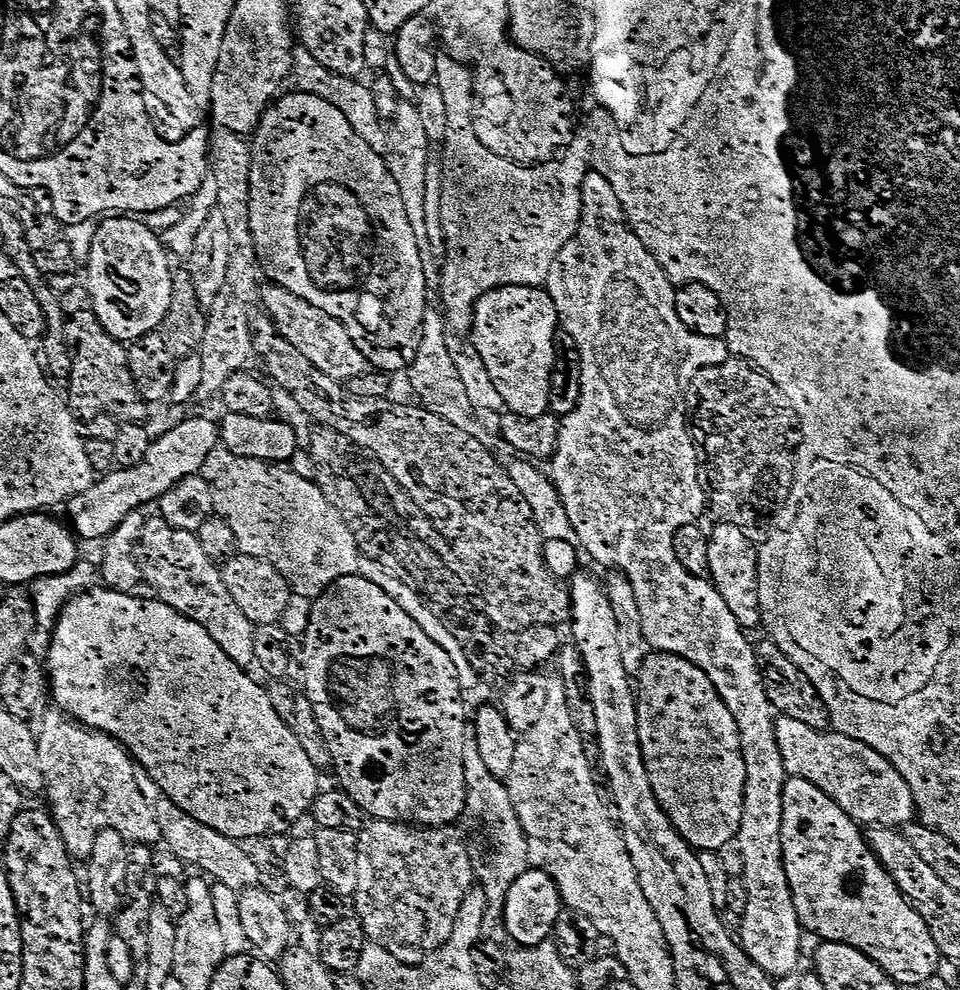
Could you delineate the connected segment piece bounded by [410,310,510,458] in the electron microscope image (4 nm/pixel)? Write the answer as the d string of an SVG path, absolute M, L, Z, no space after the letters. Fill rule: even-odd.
M435 310L425 312L424 326L420 330L418 343L414 348L416 357L413 360L411 357L410 360L412 388L417 396L415 399L428 411L438 414L438 418L450 422L450 426L458 426L458 430L466 430L466 434L470 434L476 440L482 440L497 457L504 458L504 455L509 455L510 452L508 443L501 440L499 435L488 436L487 430L480 425L480 420L476 417L478 409L472 403L470 394L466 392L466 382L462 382L462 377L458 374L457 367L454 366L454 358L450 358L449 329L446 327L445 317L439 311L437 312Z

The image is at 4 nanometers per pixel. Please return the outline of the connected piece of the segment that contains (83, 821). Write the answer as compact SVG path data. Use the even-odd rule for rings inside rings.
M51 711L43 713L44 721L41 722L40 728L38 727L38 762L44 775L44 792L46 797L48 796L49 804L47 807L50 809L52 821L62 834L62 842L66 842L68 855L76 862L87 861L90 850L94 850L94 838L98 838L102 830L114 830L122 834L122 838L127 840L129 845L159 845L161 838L158 818L154 818L154 810L150 810L150 805L138 786L138 778L134 778L137 765L126 749L112 736L84 727L65 712Z

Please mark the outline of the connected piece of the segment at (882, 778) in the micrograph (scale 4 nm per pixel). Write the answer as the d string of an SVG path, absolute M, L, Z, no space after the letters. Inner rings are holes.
M777 715L776 737L789 776L818 786L822 794L838 802L838 806L842 806L857 824L903 829L905 824L917 819L914 794L910 794L906 778L902 778L902 774L898 774L878 750L854 738L846 738L841 732L814 730L814 726L805 726L789 716Z

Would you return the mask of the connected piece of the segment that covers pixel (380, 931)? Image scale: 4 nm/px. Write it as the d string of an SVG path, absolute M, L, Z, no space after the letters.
M369 819L365 823L364 829L358 833L358 890L354 897L354 903L356 903L354 914L362 922L369 941L384 947L387 953L394 954L394 958L398 958L398 962L413 966L421 964L423 960L430 959L454 934L454 922L458 918L458 910L462 910L462 898L466 898L466 894L474 886L470 844L465 833L463 831L460 833L458 829L459 827L456 826L417 826L394 820Z

